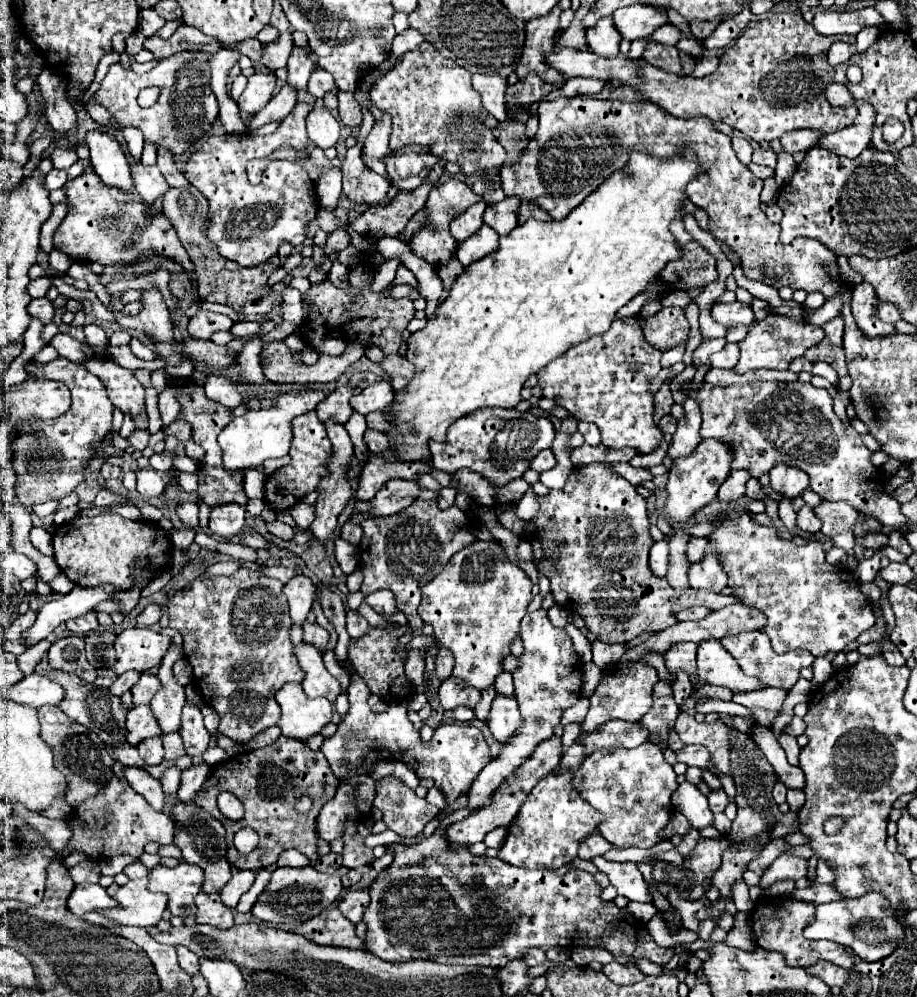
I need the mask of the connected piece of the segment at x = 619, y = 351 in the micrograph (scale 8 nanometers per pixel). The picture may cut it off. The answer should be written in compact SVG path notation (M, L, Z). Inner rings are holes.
M617 318L613 320L613 326L605 336L593 336L577 346L573 346L565 356L553 360L549 366L545 366L537 378L539 378L539 388L543 390L543 398L555 400L555 404L567 408L575 420L581 422L595 422L601 430L603 444L613 450L621 448L633 448L639 454L651 454L659 448L663 440L661 428L655 424L655 394L649 390L651 380L661 372L661 350L651 346L645 338L643 332L637 324L637 318Z

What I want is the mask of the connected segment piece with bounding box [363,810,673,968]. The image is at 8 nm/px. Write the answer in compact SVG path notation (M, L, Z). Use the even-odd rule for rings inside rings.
M443 810L437 816L439 828L435 834L413 846L397 848L397 842L387 846L395 852L393 864L369 886L371 904L363 916L367 922L367 952L387 962L409 962L419 958L441 964L479 964L493 968L501 968L501 964L525 956L529 948L549 950L555 946L607 948L615 960L623 964L627 964L625 956L631 956L633 962L637 958L649 958L659 966L671 960L673 948L657 946L643 922L637 922L613 902L601 900L601 886L589 872L569 868L565 874L557 874L557 870L545 866L529 870L523 866L511 866L499 858L475 856L467 850L467 846L453 848L445 834L449 826L443 824L449 816L451 814Z

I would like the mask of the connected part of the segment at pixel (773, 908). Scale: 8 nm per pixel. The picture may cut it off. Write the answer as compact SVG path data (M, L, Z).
M763 896L761 900L757 900L755 910L751 910L751 914L749 914L749 922L755 932L757 946L761 946L765 950L781 952L789 966L805 968L819 960L827 960L845 970L853 970L853 958L845 952L843 946L829 942L829 940L807 940L803 936L803 928L809 924L809 920L813 920L813 912L815 912L815 904L797 902L791 896L775 896L775 898Z

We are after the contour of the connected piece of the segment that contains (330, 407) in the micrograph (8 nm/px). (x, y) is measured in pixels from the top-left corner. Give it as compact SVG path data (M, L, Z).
M343 384L339 388L335 388L323 402L317 404L317 416L321 422L325 422L327 418L335 418L339 420L341 424L345 424L349 420L349 416L353 414L353 408L349 404L351 396L353 394L359 394L361 390L357 386L349 386L349 384Z

